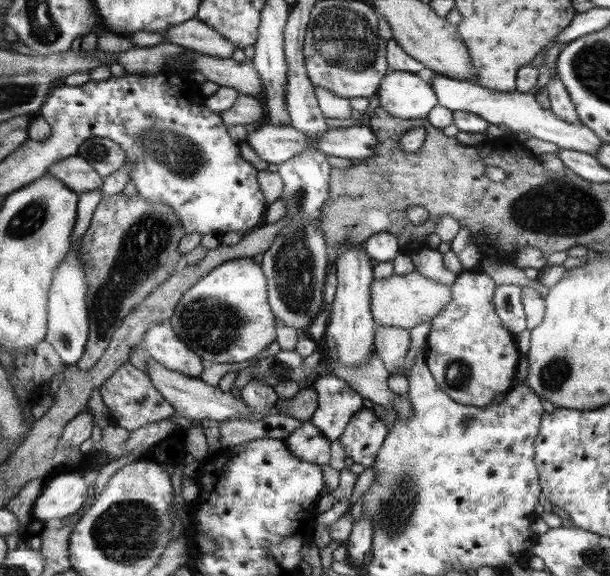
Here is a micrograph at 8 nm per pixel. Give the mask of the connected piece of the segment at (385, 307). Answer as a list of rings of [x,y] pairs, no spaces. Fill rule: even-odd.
[[[417,271],[407,275],[392,275],[385,280],[374,280],[371,286],[372,310],[377,327],[389,325],[411,330],[423,322],[432,321],[454,298],[452,286],[433,282]]]

